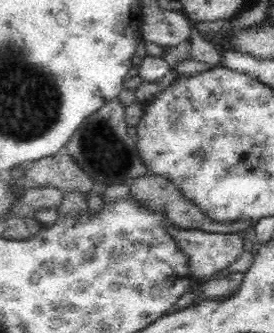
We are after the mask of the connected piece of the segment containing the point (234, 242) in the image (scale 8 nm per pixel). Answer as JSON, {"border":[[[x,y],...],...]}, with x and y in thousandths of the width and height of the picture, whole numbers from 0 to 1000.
{"border":[[[628,676],[606,679],[599,694],[628,712],[646,751],[690,775],[679,796],[704,841],[832,805],[887,760],[887,727],[865,703],[650,688]]]}

